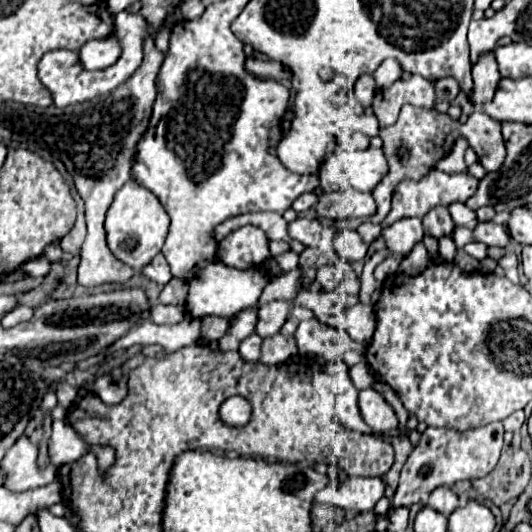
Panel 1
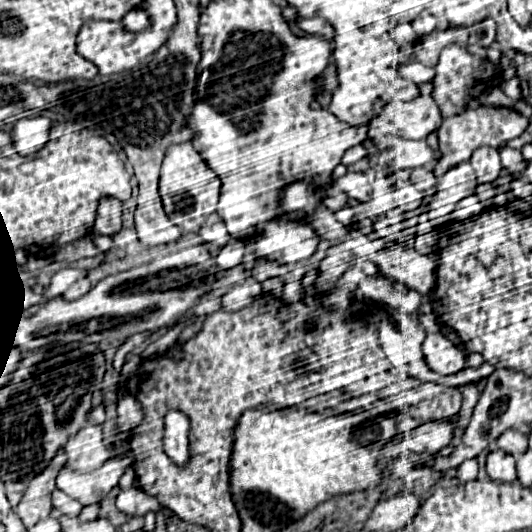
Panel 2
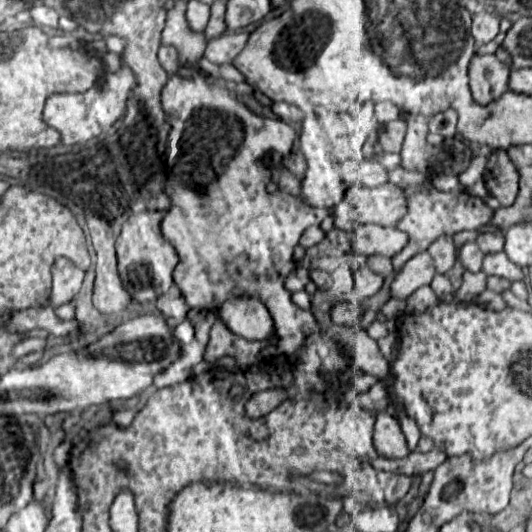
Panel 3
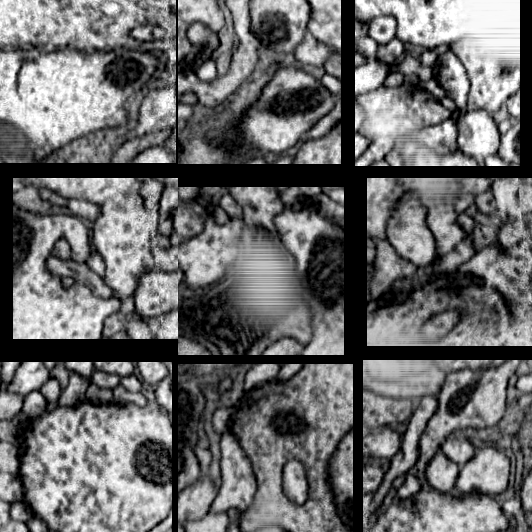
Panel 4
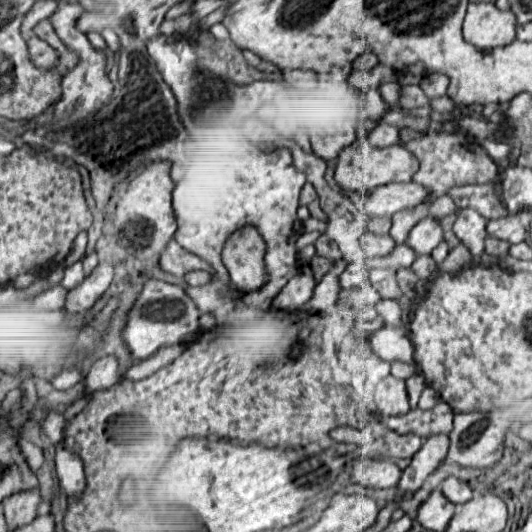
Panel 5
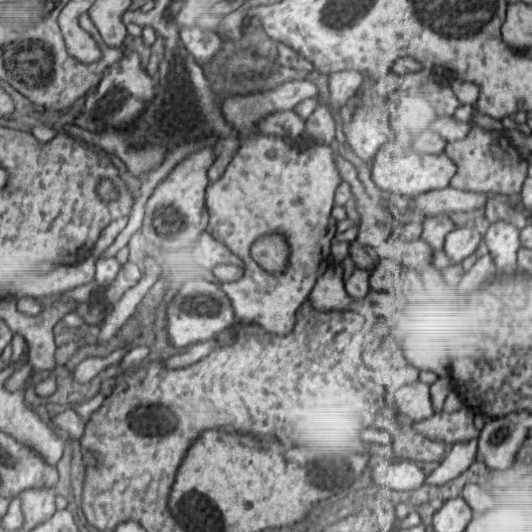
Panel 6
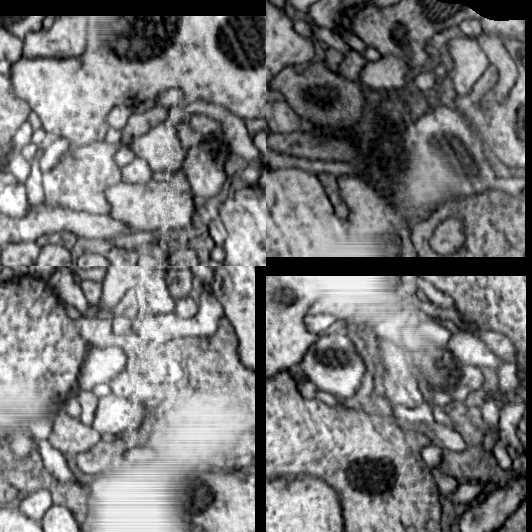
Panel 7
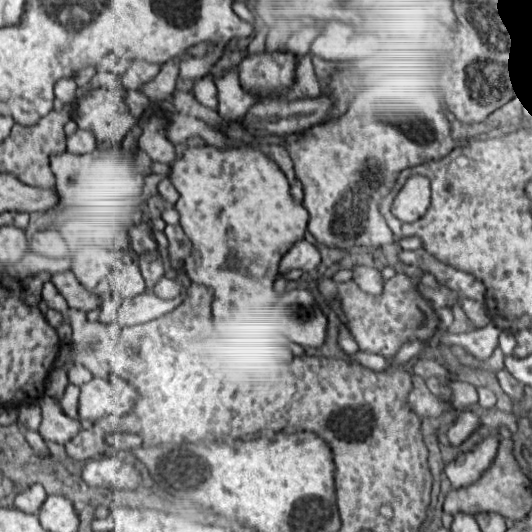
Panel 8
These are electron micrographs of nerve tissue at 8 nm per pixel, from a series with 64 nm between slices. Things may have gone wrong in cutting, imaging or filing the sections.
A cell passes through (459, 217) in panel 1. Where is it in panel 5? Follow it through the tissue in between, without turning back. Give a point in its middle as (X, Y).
(469, 228)

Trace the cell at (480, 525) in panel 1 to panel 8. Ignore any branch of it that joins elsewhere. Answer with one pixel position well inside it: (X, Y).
(12, 526)

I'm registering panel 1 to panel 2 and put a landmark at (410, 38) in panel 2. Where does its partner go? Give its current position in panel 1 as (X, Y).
(368, 90)

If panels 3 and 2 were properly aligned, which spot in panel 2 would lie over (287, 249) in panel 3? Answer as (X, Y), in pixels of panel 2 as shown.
(327, 168)

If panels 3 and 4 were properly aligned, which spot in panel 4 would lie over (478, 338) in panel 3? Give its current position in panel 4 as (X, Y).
(96, 433)

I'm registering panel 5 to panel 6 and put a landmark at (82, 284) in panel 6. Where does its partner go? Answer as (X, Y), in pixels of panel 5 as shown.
(50, 293)

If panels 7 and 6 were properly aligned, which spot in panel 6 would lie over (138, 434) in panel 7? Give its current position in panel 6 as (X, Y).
(382, 416)

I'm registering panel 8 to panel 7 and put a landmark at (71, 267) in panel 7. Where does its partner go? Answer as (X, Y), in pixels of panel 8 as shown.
(39, 258)

